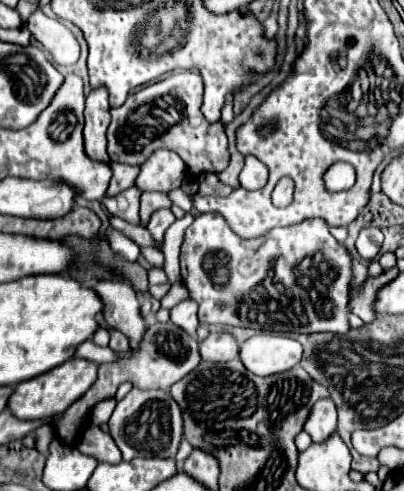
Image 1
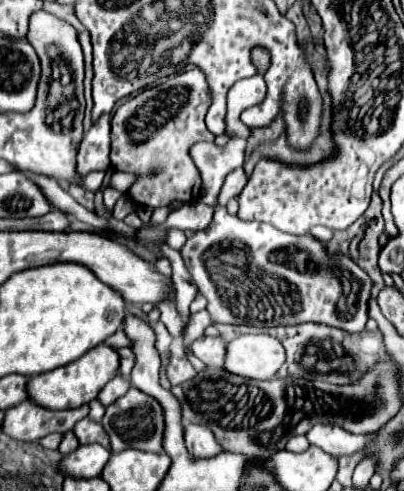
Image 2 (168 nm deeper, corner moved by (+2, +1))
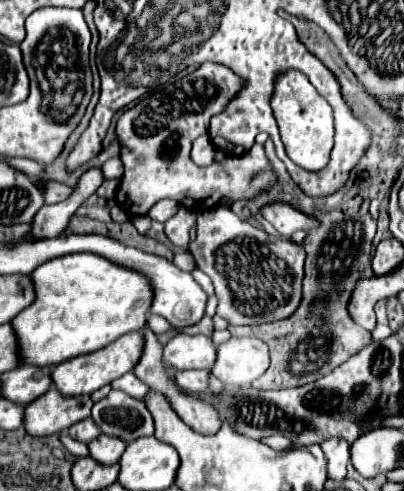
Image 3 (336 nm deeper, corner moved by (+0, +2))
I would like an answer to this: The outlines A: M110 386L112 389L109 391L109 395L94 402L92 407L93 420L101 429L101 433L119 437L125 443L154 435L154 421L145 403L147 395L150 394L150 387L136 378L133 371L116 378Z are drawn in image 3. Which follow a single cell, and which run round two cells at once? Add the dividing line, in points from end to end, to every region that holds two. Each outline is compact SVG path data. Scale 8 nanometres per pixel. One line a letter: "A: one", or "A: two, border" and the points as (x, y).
A: two, border (112, 389), (121, 389), (144, 402)

